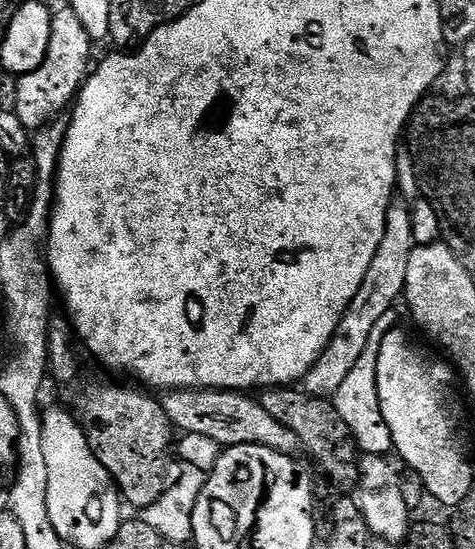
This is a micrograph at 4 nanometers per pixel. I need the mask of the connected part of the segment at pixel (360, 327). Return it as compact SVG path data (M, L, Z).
M402 201L391 202L388 213L386 214L386 228L384 237L380 237L380 245L376 249L376 257L372 257L372 265L368 265L368 273L364 273L364 285L356 289L356 297L348 305L348 309L342 314L342 319L338 323L338 328L333 337L330 338L330 344L324 349L324 353L314 362L309 372L304 378L305 394L311 395L314 399L330 399L344 385L344 380L348 373L356 366L356 361L360 361L360 353L375 338L374 330L378 327L378 322L390 311L390 306L394 302L403 298L406 289L406 278L408 277L408 257L412 257L416 246L412 237L412 217L410 216L410 207L407 204L398 203Z

